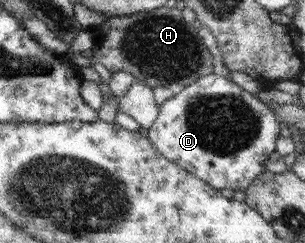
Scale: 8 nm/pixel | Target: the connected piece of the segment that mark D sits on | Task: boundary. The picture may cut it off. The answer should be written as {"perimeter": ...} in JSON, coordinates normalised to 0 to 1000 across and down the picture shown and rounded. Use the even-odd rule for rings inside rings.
{"perimeter":[[[692,305],[534,420],[518,490],[485,539],[502,593],[534,642],[659,728],[698,761],[698,774],[803,790],[830,745],[872,704],[875,654],[905,621],[905,584],[921,543],[915,502],[898,453],[875,424],[856,420],[836,383],[797,370],[790,354],[757,337],[751,313]]]}

